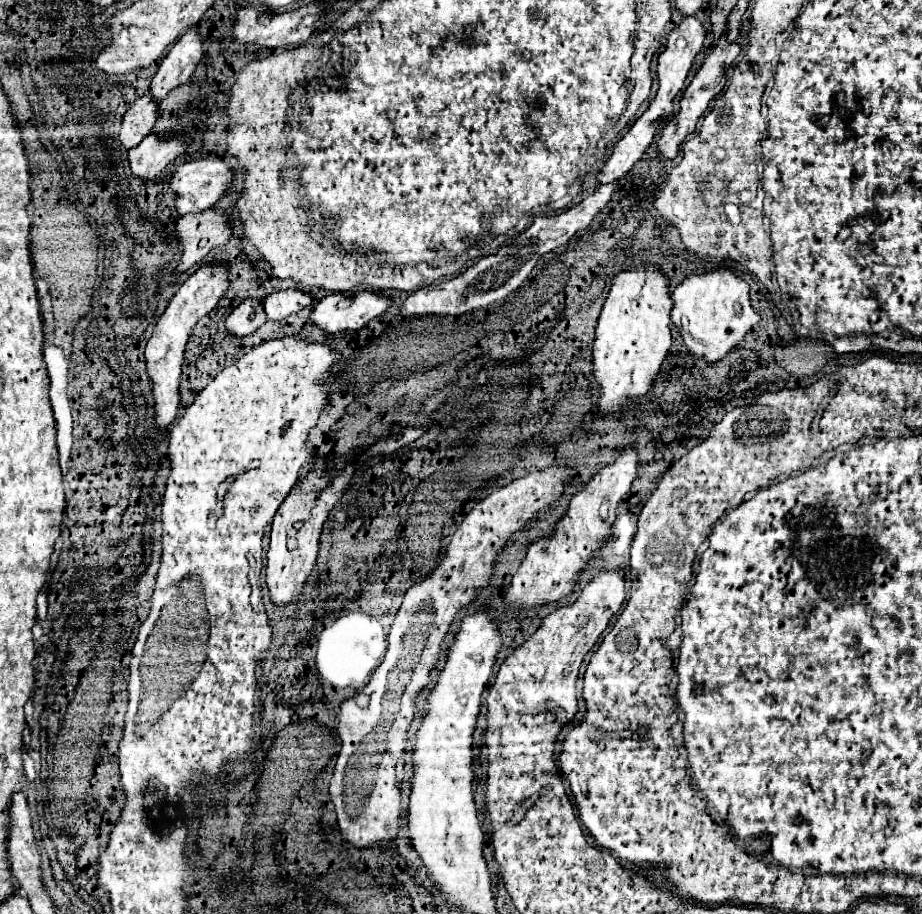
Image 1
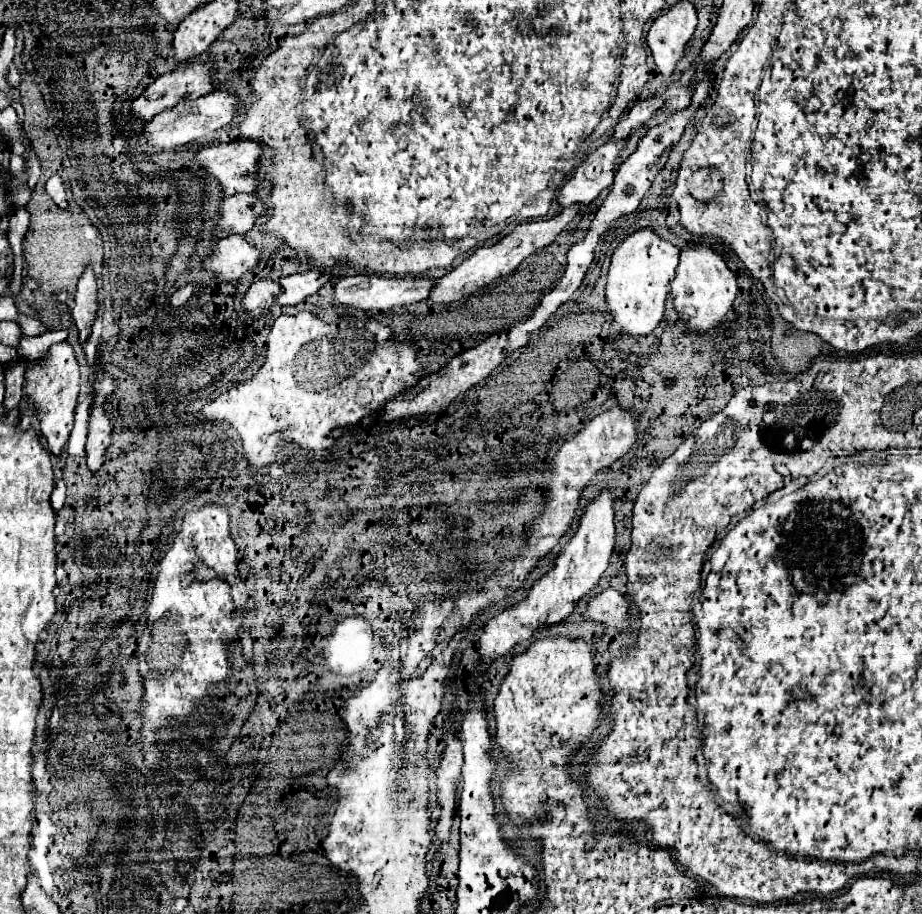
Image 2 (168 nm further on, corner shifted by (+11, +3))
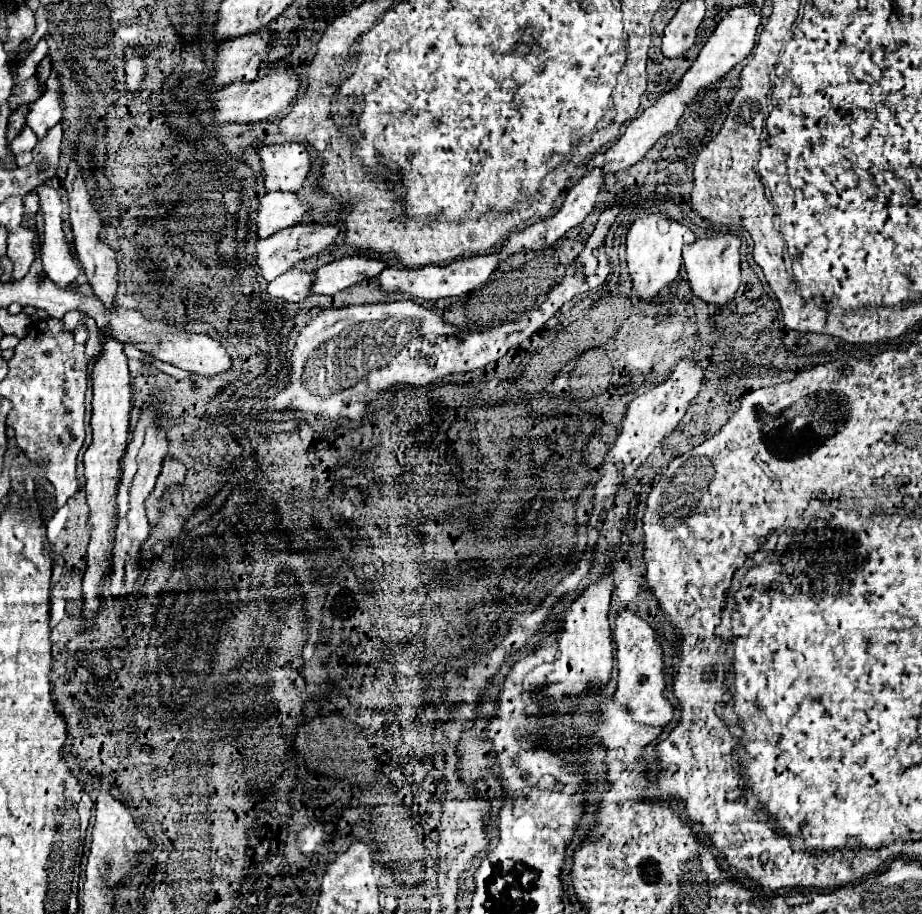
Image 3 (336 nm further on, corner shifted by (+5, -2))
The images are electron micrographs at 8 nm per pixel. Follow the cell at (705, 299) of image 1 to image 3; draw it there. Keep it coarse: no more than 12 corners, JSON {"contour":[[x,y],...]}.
{"contour":[[733,234],[683,248],[689,286],[703,302],[725,304],[741,284]]}

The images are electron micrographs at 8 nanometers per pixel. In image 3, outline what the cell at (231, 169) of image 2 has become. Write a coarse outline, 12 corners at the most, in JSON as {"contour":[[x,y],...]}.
{"contour":[[305,144],[259,148],[265,190],[301,190],[311,160]]}

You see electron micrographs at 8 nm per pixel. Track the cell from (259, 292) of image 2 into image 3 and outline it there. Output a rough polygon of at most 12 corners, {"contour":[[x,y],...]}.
{"contour":[[291,268],[269,282],[273,298],[303,302],[311,296],[313,272]]}

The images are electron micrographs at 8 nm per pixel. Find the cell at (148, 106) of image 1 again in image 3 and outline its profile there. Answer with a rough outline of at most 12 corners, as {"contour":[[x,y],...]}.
{"contour":[[273,30],[223,42],[207,88],[255,80],[267,62]]}

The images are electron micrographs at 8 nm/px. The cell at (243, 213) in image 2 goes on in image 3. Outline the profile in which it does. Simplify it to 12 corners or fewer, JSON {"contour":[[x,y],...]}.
{"contour":[[293,192],[259,202],[257,232],[267,238],[303,222],[311,204]]}

